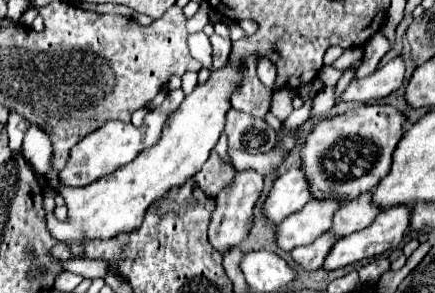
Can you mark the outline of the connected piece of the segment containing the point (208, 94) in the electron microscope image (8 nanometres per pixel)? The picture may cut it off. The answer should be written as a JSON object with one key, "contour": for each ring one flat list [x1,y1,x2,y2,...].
{"contour":[[225,65,223,69,215,71,205,85,195,87,195,91,185,97,179,109,169,115,159,143,137,155,131,163,123,165,119,171,113,171,111,175,97,179,85,189,67,187,59,181,57,193,65,199,71,221,61,223,54,215,54,198,45,195,44,207,51,235,59,241,81,243,83,239,109,239,119,233,137,229,143,223,145,211,153,203,161,201,173,187,181,187,185,181,189,181,207,161,211,149,215,147,223,131,225,113,231,109,229,97,237,87,239,79,241,71,233,71,231,65]]}

